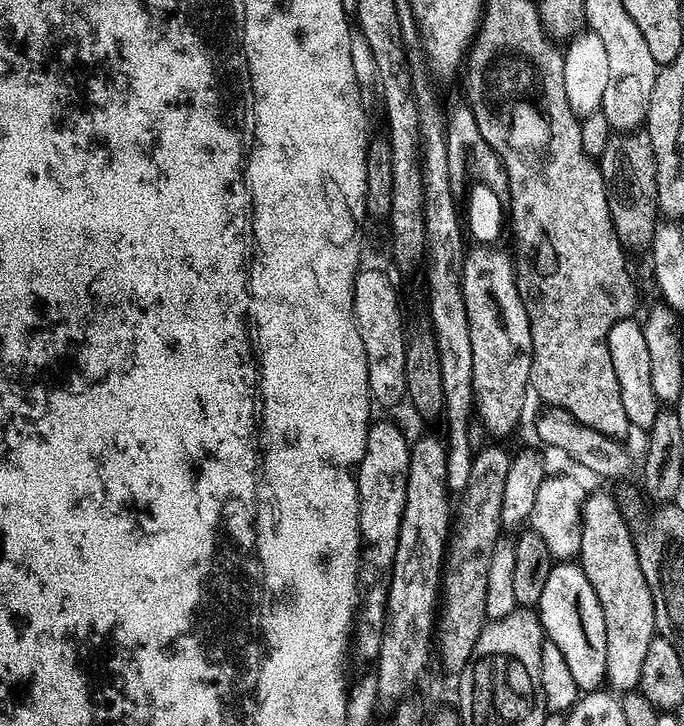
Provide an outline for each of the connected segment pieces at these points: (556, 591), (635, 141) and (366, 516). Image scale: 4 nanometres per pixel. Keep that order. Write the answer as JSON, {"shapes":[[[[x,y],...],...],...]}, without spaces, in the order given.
{"shapes":[[[[553,563],[550,578],[546,578],[546,586],[542,589],[538,615],[545,637],[552,640],[558,650],[562,650],[562,658],[566,658],[566,666],[570,666],[570,678],[574,678],[577,689],[581,693],[597,691],[606,680],[606,618],[602,614],[598,594],[594,594],[594,586],[590,586],[590,578],[586,578],[579,563]]],[[[625,131],[623,134],[609,135],[608,144],[598,158],[598,163],[608,191],[610,218],[621,246],[629,253],[647,253],[658,227],[656,159],[647,131]]],[[[380,420],[371,425],[366,438],[366,450],[356,473],[356,489],[360,495],[360,539],[363,544],[362,560],[378,571],[387,573],[398,550],[398,534],[406,506],[406,482],[410,466],[410,440],[396,424]]]]}

